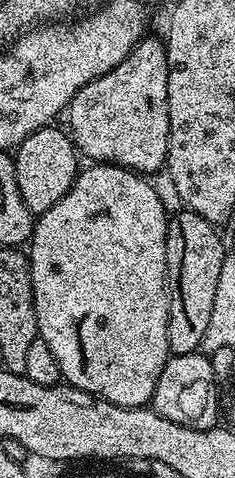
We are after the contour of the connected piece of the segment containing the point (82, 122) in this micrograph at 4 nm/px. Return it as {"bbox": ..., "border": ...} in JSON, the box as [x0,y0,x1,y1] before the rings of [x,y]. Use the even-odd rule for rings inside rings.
{"bbox":[68,39,170,174],"border":[[[150,39],[139,40],[124,62],[85,84],[71,98],[68,132],[83,157],[139,174],[166,168],[170,145],[166,45],[161,39]]]}

